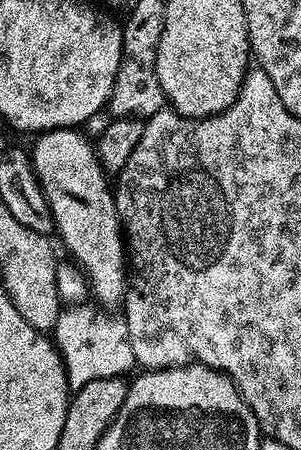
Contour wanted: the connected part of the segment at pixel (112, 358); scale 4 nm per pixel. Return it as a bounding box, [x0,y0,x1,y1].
[51,301,135,389]

